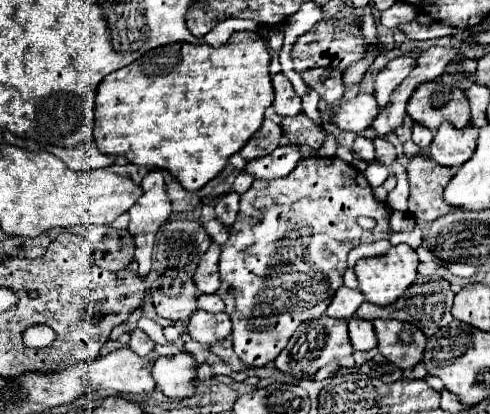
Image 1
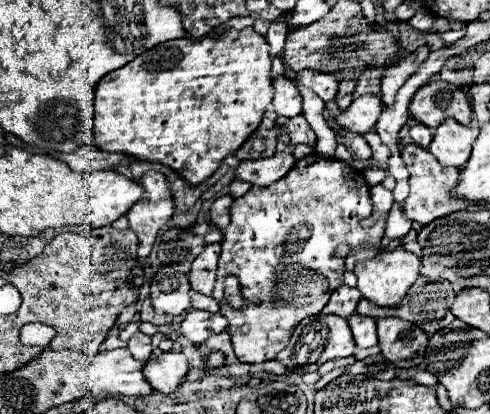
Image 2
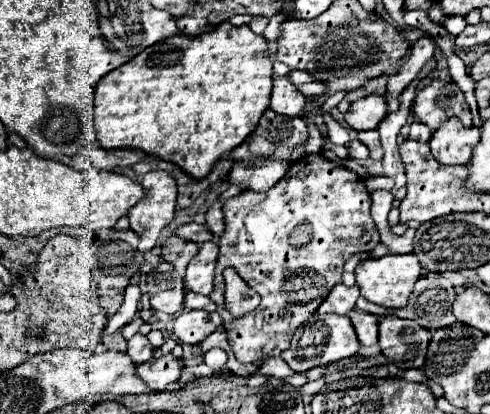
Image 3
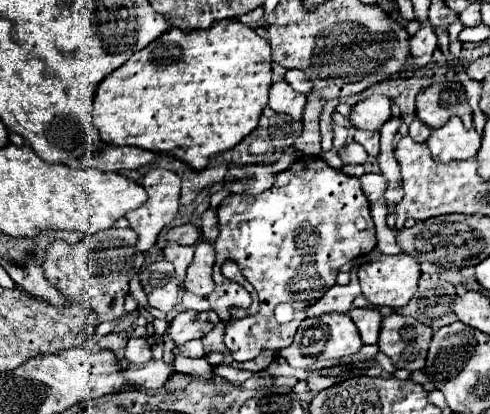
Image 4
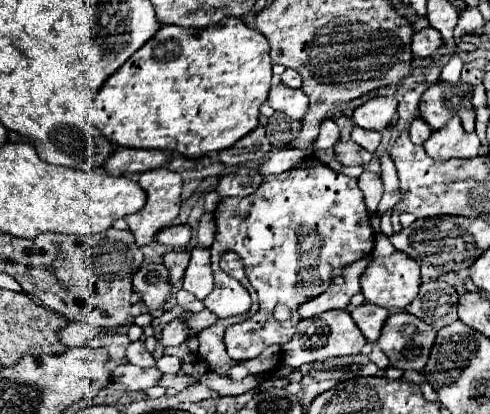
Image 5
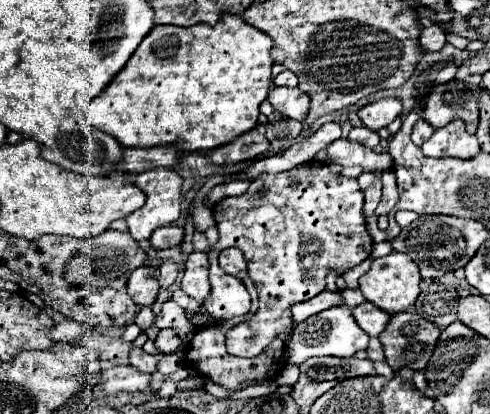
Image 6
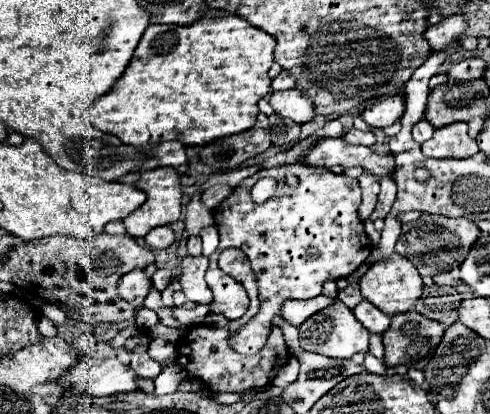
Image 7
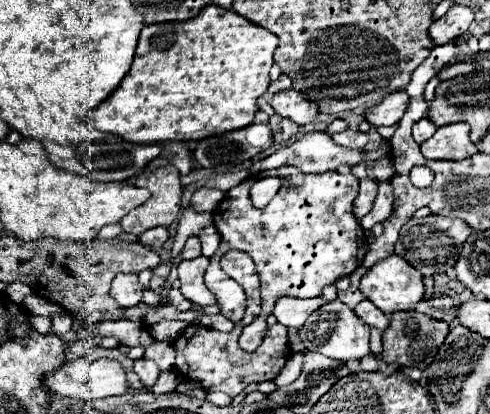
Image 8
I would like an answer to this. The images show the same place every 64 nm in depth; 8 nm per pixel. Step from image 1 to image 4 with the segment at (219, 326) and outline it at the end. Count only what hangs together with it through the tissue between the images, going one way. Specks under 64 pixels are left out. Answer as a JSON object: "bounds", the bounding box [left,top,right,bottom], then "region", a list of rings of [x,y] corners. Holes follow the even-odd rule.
{"bounds":[166,310,220,344],"region":[[[212,310],[206,312],[180,312],[168,326],[166,336],[174,340],[174,344],[184,344],[194,338],[202,338],[204,332],[210,332],[220,322],[218,314]]]}

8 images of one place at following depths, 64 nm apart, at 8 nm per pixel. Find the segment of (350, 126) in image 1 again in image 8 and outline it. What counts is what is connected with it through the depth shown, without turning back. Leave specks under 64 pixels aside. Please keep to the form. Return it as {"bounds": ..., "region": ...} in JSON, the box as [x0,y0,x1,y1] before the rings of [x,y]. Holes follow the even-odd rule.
{"bounds":[364,90,408,126],"region":[[[400,90],[400,92],[392,92],[392,96],[386,96],[380,104],[370,106],[364,112],[364,118],[372,126],[392,126],[400,122],[406,110],[408,110],[408,94]]]}

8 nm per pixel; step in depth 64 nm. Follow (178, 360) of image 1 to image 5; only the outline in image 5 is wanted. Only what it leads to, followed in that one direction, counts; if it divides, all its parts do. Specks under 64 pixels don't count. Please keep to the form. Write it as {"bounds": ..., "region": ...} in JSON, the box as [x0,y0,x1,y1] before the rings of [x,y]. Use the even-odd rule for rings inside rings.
{"bounds":[112,364,160,390],"region":[[[128,364],[124,368],[124,374],[112,374],[112,386],[118,388],[126,388],[126,390],[148,390],[152,386],[158,384],[160,380],[160,370],[156,366],[152,368],[136,368],[132,364]]]}

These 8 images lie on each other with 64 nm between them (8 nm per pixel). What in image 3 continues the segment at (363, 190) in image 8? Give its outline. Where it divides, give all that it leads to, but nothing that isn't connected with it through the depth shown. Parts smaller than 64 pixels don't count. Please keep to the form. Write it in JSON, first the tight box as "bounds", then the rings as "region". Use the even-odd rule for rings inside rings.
{"bounds":[364,176,392,194],"region":[[[370,176],[370,178],[364,178],[364,184],[366,184],[368,192],[372,194],[374,190],[390,190],[392,188],[392,178],[386,178],[386,176]]]}

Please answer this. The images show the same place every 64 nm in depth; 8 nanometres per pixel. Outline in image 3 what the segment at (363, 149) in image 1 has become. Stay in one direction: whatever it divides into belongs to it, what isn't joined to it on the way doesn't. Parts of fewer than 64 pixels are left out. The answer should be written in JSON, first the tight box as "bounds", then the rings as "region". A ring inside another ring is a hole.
{"bounds":[348,140,368,160],"region":[[[352,140],[348,146],[348,158],[364,160],[364,158],[368,158],[368,148],[364,144],[360,144],[358,140]]]}

